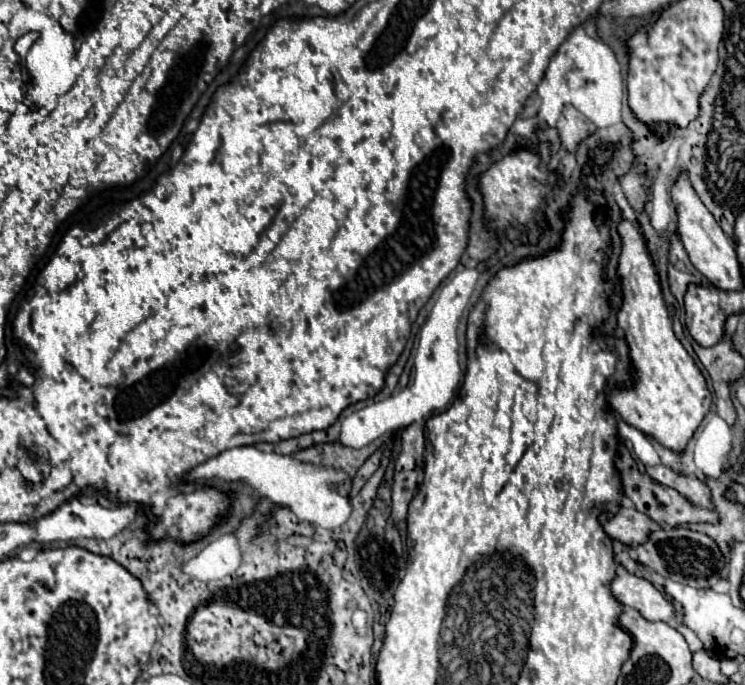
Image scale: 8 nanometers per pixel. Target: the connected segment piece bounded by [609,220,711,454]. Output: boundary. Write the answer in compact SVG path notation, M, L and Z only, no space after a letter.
M623 220L619 224L619 234L623 240L617 270L623 280L623 308L619 312L619 326L623 328L629 344L631 364L637 370L637 384L633 384L631 388L615 386L609 394L609 406L629 426L637 428L645 436L655 438L661 446L677 450L681 454L681 450L685 450L693 432L709 412L711 392L699 366L673 334L671 318L667 314L661 288L655 280L655 272L649 262L643 238L629 220Z

